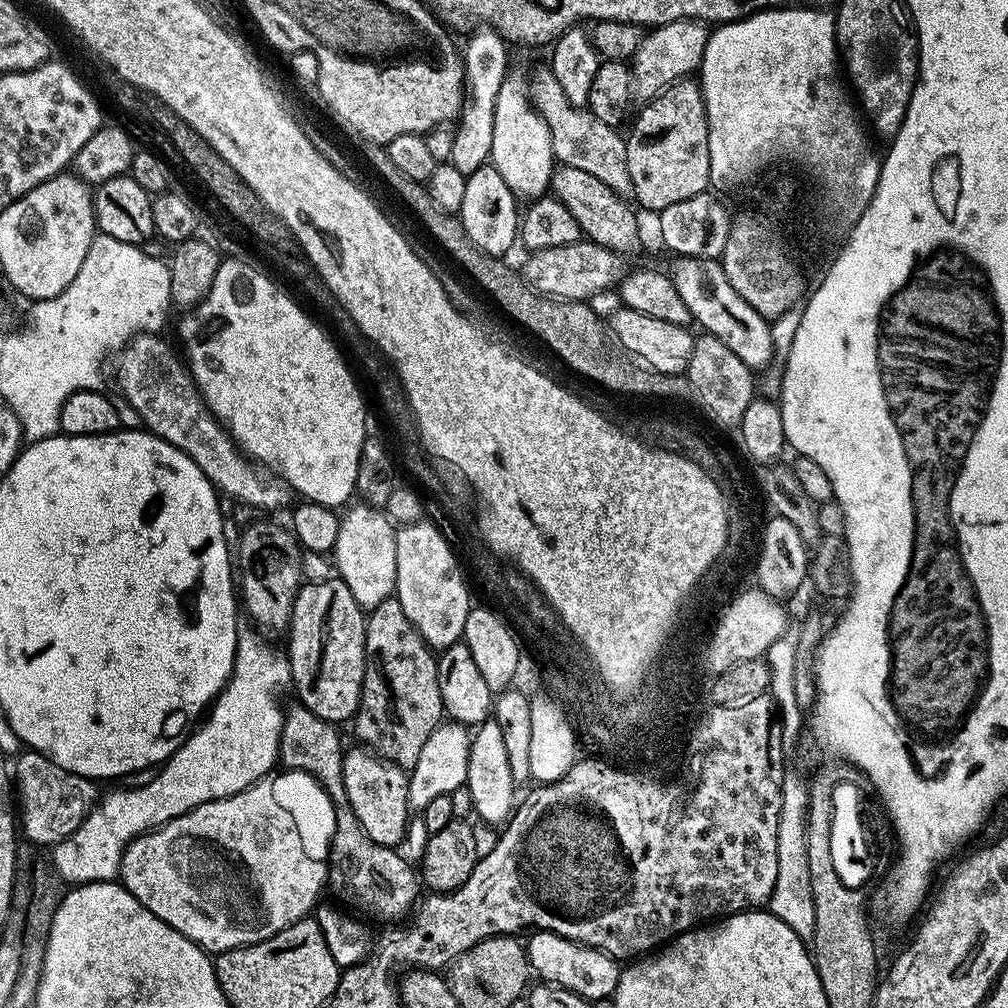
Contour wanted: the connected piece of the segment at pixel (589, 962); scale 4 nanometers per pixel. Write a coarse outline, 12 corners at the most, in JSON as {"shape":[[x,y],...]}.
{"shape":[[553,932],[526,940],[541,981],[589,1002],[615,993],[622,968]]}

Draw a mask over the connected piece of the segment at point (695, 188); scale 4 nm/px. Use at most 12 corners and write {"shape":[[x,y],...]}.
{"shape":[[692,78],[626,136],[631,193],[659,214],[709,191],[708,115]]}

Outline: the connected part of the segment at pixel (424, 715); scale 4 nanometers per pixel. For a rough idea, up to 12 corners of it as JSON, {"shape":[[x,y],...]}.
{"shape":[[395,596],[369,611],[357,741],[411,770],[446,716]]}

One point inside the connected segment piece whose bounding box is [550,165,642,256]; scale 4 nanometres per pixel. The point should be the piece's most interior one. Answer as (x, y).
(604, 217)

